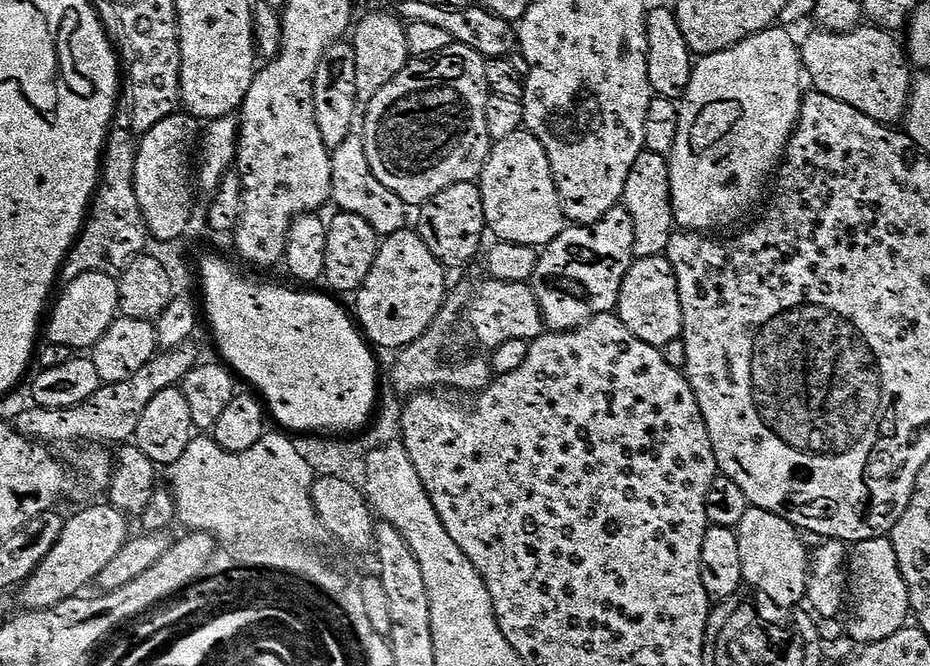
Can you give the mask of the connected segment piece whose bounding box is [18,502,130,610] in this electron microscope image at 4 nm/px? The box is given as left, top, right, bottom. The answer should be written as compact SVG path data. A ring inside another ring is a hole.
M109 502L84 508L64 521L64 528L57 544L25 580L18 592L18 600L25 609L49 608L66 602L71 596L81 595L87 584L95 585L102 570L118 555L118 550L129 540L129 517Z

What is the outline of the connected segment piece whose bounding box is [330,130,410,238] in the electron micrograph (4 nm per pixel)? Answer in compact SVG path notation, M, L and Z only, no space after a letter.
M353 130L346 134L346 140L342 146L331 149L332 158L332 199L333 205L341 212L358 214L370 222L370 226L376 231L377 237L392 236L395 232L403 232L409 227L409 205L405 204L394 190L386 190L382 182L370 170L370 162L366 158L366 146L364 145L363 131Z

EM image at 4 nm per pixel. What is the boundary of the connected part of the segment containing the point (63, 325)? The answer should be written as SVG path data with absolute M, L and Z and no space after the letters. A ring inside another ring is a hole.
M87 272L74 282L63 285L60 297L55 297L50 308L50 315L46 320L46 332L48 328L47 343L66 346L73 350L91 350L106 334L106 330L118 318L120 312L120 286L117 277L110 274L98 274ZM53 307L53 308L52 308ZM52 312L52 317L51 316ZM49 319L49 320L48 320Z

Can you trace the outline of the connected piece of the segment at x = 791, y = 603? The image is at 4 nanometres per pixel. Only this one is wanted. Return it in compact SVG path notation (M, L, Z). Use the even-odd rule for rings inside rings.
M751 506L746 510L746 514L742 514L742 522L736 525L734 531L738 538L738 554L742 554L744 584L749 589L766 594L766 598L773 600L781 610L795 609L799 605L796 603L803 601L807 594L810 548L804 545L805 537L778 514Z

